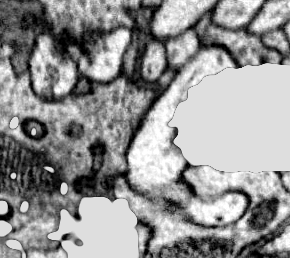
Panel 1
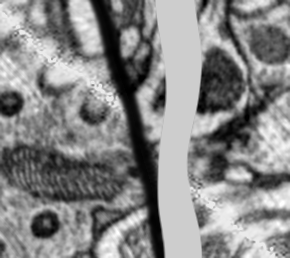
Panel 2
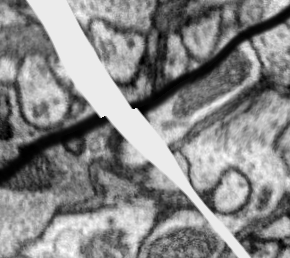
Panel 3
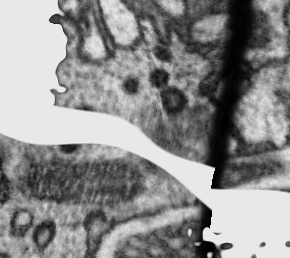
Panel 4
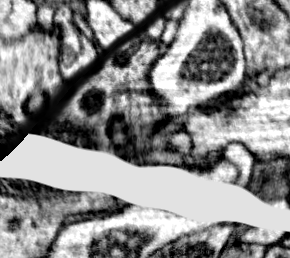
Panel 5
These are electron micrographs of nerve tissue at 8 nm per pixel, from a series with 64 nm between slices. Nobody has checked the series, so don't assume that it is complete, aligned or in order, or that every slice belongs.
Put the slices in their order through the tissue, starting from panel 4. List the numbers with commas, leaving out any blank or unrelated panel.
4, 2, 5, 3, 1

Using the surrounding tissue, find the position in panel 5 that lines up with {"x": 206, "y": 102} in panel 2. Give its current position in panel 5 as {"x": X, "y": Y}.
{"x": 205, "y": 70}

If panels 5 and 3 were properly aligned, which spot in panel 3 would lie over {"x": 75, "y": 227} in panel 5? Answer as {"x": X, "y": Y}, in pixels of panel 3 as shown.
{"x": 70, "y": 220}

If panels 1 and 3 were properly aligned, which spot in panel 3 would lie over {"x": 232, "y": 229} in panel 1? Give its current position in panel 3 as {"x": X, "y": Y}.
{"x": 230, "y": 219}

